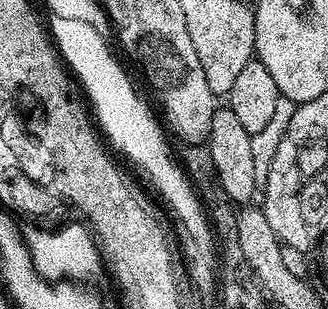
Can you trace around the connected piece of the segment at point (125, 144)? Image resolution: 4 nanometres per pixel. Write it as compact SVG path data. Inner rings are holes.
M69 18L54 20L51 25L51 32L52 38L56 42L56 47L59 48L68 68L78 79L88 102L92 105L96 122L110 146L116 152L121 151L124 154L124 158L127 158L130 162L135 157L147 157L149 151L165 151L165 143L169 140L169 137L162 122L157 118L157 115L157 120L155 119L150 105L135 89L128 73L109 47L111 46L110 42L101 37L93 25L88 25L85 21L70 20Z

